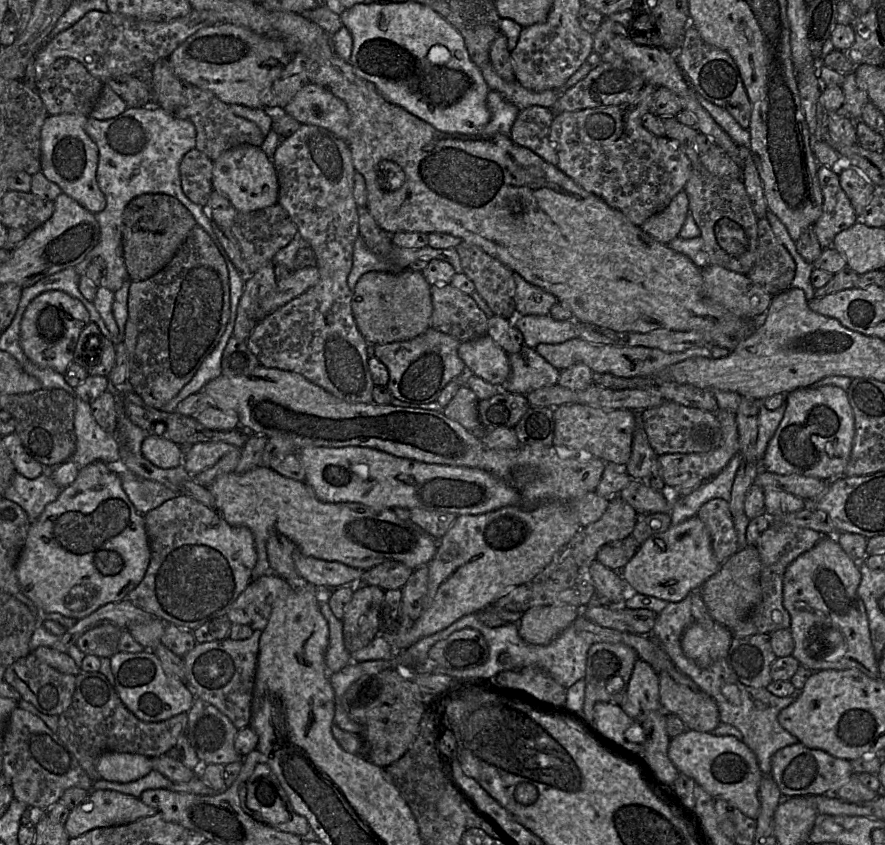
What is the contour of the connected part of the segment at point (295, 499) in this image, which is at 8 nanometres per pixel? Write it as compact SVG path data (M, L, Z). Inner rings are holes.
M257 466L243 474L223 474L208 487L215 500L215 510L232 526L245 526L254 536L257 562L252 571L252 580L271 572L266 542L270 534L278 532L295 544L305 556L325 561L343 563L363 571L394 560L416 570L428 565L434 558L439 540L432 537L411 520L399 518L393 509L375 509L360 503L327 503L320 501L314 490L304 481L287 478L271 468Z

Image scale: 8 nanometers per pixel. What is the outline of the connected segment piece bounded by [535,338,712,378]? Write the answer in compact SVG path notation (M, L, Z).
M573 338L560 344L539 344L535 350L558 371L582 363L588 366L594 374L611 374L617 377L654 377L663 373L668 367L693 357L709 357L710 348L693 348L683 352L667 353L656 348L616 347L612 345L593 343L581 338Z

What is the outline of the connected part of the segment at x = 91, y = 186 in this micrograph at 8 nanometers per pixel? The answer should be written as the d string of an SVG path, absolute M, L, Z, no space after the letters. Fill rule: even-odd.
M80 114L46 117L41 129L40 171L49 181L57 184L62 193L77 201L88 211L97 214L105 208L106 198L96 180L98 148L84 129L87 117Z

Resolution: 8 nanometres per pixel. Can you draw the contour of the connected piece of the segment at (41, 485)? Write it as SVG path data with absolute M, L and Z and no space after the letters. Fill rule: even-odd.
M15 474L3 497L18 504L26 512L31 524L58 497L62 489L52 478L44 475L28 479Z

